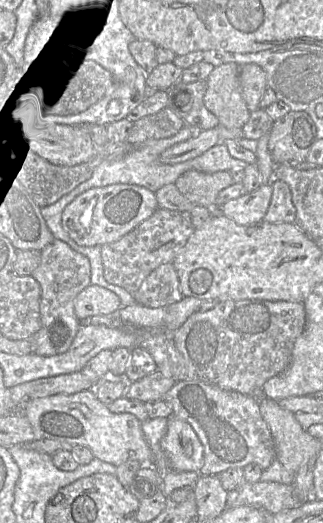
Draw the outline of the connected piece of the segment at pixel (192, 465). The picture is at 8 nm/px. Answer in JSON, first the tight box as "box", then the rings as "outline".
{"box":[161,416,204,472],"outline":[[[175,416],[167,419],[161,448],[171,463],[171,469],[199,472],[204,464],[204,447],[196,432],[187,422]]]}

